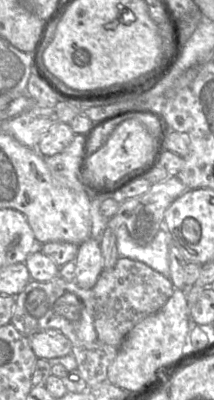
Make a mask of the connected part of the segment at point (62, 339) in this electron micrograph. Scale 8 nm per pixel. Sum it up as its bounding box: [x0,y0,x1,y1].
[28,329,72,360]

